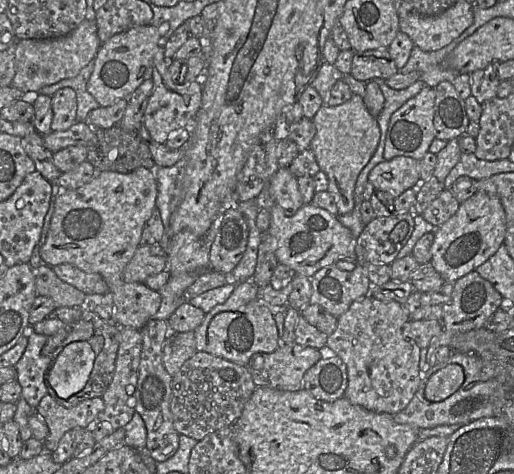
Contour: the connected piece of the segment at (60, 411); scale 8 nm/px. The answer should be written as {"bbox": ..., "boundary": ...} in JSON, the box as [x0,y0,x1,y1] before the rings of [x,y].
{"bbox":[35,394,103,452],"boundary":[[[46,394],[35,408],[49,429],[49,434],[43,442],[44,447],[53,452],[67,431],[77,427],[90,428],[103,410],[102,397],[87,399],[76,406],[67,408],[59,404],[50,394]]]}

